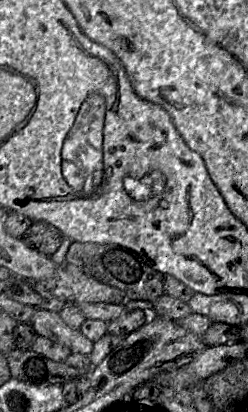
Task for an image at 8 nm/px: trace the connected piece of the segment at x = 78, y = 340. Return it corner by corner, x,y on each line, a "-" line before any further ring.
36,308
30,323
37,336
43,336
70,348
72,353
90,355
94,342
80,330
70,328
59,313

